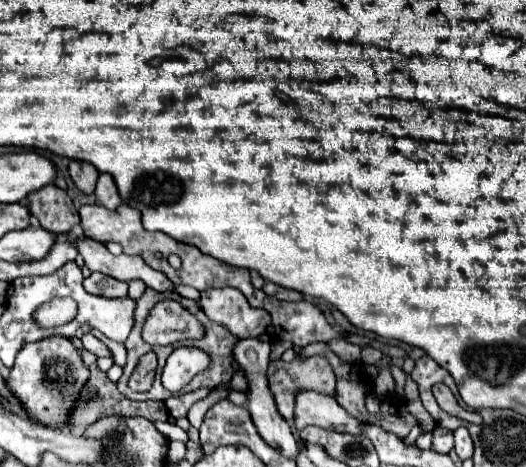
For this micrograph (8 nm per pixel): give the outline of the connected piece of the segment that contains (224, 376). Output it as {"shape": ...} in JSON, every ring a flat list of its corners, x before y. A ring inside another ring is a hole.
{"shape":[[184,299,182,301,184,307,196,315,196,319,204,325,204,337,198,341,198,347,204,349,206,353,210,353,212,357,212,365,196,375,190,385,186,385,182,389,182,393,186,391,194,391,198,387,208,387,208,389,214,389,216,385,222,385,222,381,230,381,232,375,234,375,234,357,232,357,232,349,234,349,234,337,232,333,228,333,222,325,210,321,204,311,198,309,198,305,190,299]]}

